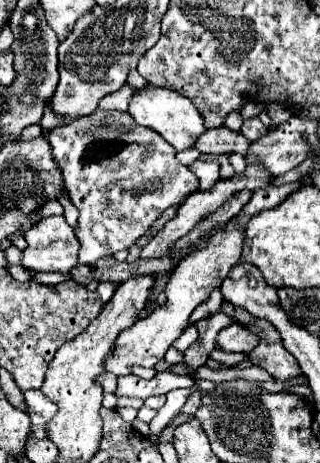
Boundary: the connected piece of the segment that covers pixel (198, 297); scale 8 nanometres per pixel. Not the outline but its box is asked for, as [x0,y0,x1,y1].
[106,223,246,377]

